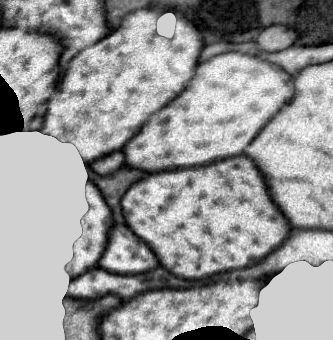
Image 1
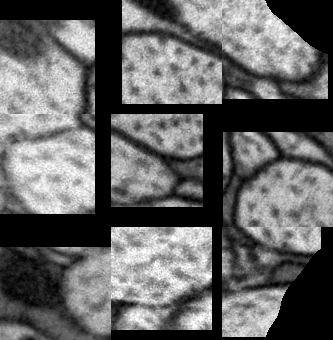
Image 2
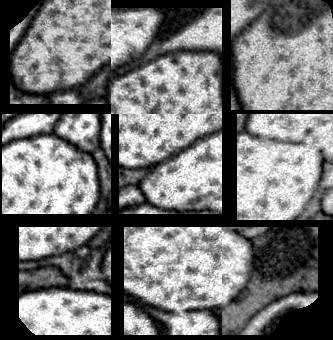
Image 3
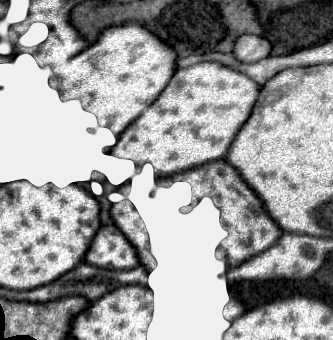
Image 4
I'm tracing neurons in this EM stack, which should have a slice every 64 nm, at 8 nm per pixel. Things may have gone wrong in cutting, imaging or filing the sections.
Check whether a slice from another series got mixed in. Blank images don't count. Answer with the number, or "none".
none

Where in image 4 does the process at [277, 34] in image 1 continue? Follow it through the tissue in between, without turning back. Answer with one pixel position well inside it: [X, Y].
[249, 48]

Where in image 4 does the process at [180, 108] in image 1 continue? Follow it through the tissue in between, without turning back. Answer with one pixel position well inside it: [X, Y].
[194, 122]

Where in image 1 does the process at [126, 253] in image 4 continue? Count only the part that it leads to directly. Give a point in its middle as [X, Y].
[128, 254]

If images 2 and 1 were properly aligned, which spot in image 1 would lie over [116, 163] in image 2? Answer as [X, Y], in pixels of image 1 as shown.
[183, 141]

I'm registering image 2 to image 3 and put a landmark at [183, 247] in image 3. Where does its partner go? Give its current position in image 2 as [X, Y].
[154, 243]

